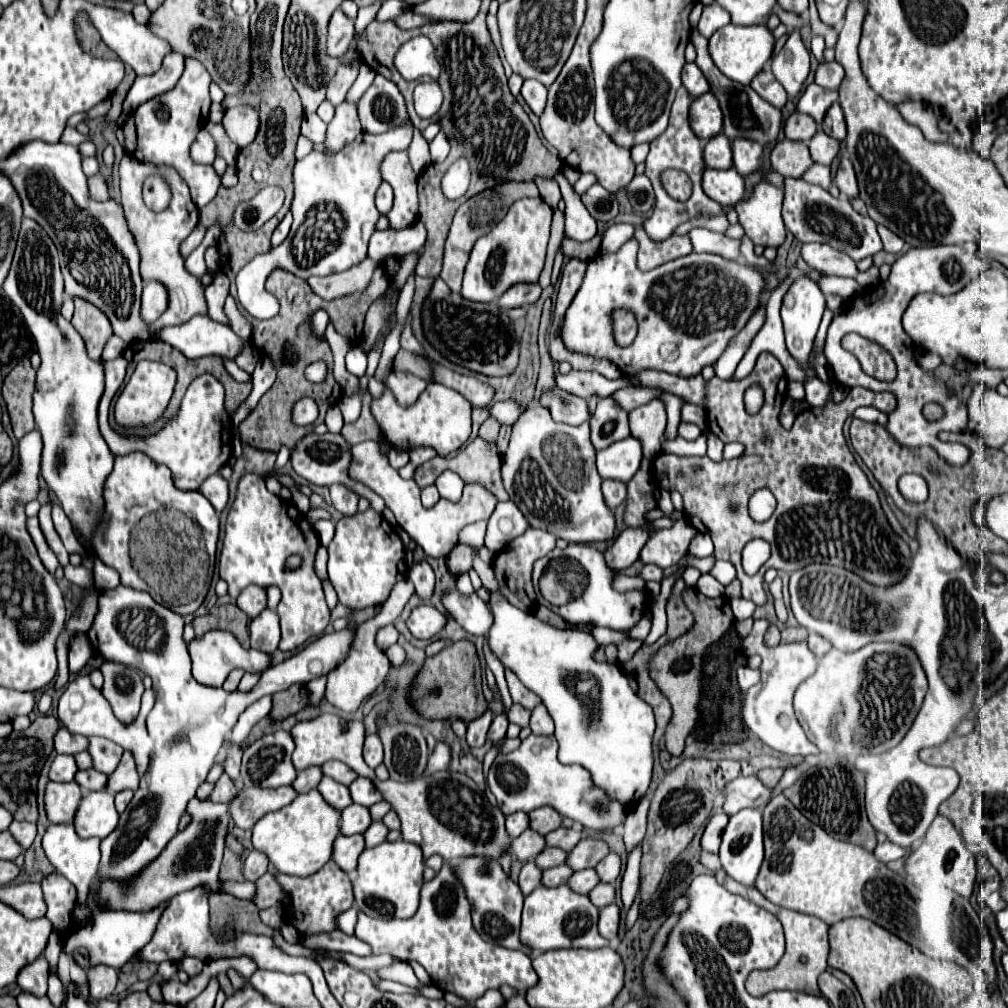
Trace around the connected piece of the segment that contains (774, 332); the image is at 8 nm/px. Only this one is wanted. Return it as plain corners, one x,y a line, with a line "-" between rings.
796,266
792,267
789,271
788,279
770,293
770,299
766,301
766,321
762,325
762,329
758,331
758,335
752,339
748,351
744,353
742,361
738,363
738,369
734,373
732,379
742,379
746,377
752,367
754,367
754,361
756,357
762,353
762,351
770,351
774,353
774,357
780,359
788,379
794,379
794,381
804,381
804,371
798,367
798,363
794,363
794,359
790,357
786,345
784,345
784,333
782,333
782,321
780,321
780,303
782,303
782,297
786,293
786,289
790,287
790,283
794,282
800,276
806,275
805,272
798,269

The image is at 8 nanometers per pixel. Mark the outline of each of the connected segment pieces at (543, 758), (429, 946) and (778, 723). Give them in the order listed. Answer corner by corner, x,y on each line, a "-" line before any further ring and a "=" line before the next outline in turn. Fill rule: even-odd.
528,735
520,747
508,755
498,755
488,771
488,789
498,801
498,807
504,815
524,811
530,813
538,807
550,805
562,817
570,817
584,827
590,829
606,829
620,827
626,819
626,811
618,807
618,803
610,803
602,791
598,791
588,777
588,771
580,765
562,765
556,757
558,743
556,737
540,737
=
444,863
434,879
422,885
420,909
410,919
372,919
368,915
358,915
356,937
370,943
374,955
388,953
402,961
418,961
438,989
452,991
470,1003
484,991
498,989
500,985
510,985
524,993
536,983
530,955
490,945
478,937
470,919
470,903
462,885
450,875
450,863
=
804,641
776,647
764,645
764,649
756,649
756,653
762,657
760,681
742,695
744,725
774,751
802,757
816,755
818,747
814,747
814,743
806,739
796,715
792,713
794,691
798,689
798,683
802,683
802,679
808,679
816,671
816,657
808,651
808,645

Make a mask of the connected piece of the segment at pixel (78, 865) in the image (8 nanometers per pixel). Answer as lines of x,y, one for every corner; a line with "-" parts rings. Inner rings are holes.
60,823
60,825
48,825
46,833
42,837
42,849
48,857
48,861
54,865
54,869
64,875
74,887
78,897
78,907
74,909
74,921
76,925
84,925
90,919
90,909
86,905
90,883
94,881
94,871
98,871
98,859
100,859
100,841
98,839
82,839
76,835
72,823

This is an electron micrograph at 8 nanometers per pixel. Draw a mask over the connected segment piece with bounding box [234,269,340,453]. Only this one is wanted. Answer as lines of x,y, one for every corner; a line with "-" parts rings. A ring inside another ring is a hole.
274,269
266,279
266,291
270,291
278,299
278,303
280,303
278,315
268,319
268,321
258,321
254,317
246,317
246,319
252,325
252,345
254,345
254,349
258,353
262,353
264,357
272,359
272,363
276,367
276,381
262,395
254,413
250,413
248,419
242,421
234,429
234,435
238,435
242,439
242,443
248,443
250,447
256,447
260,451
278,453
280,447
292,447
298,439
302,439
302,435
308,435
316,425
324,423
326,409
330,405
338,403
338,399
340,399
340,387
334,381
334,377
330,377
330,375
326,375
324,383
310,383
304,377
304,369
310,363
324,361
328,367
332,365
330,347
326,343
310,339
310,335
308,335
306,315
320,307
320,299
314,295
314,291
310,291
310,285
296,275
290,275
288,271
-
300,397
312,397
320,407
318,421
312,423
312,425
306,425
306,427
298,427
290,421
290,409
292,409
294,401
298,401

